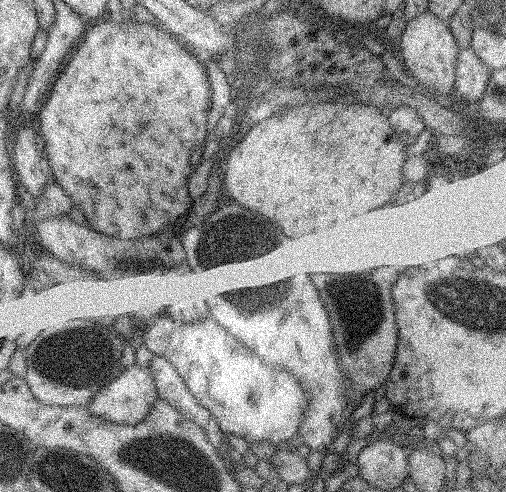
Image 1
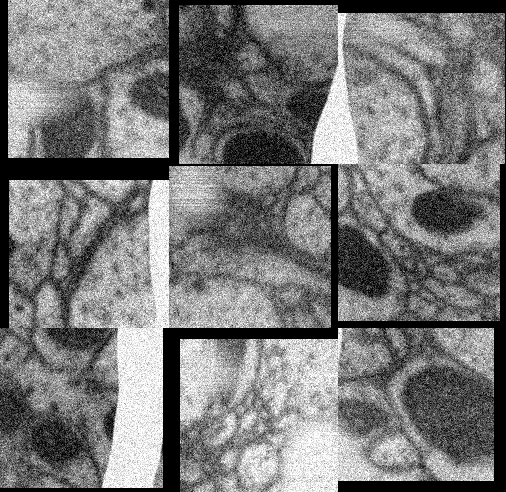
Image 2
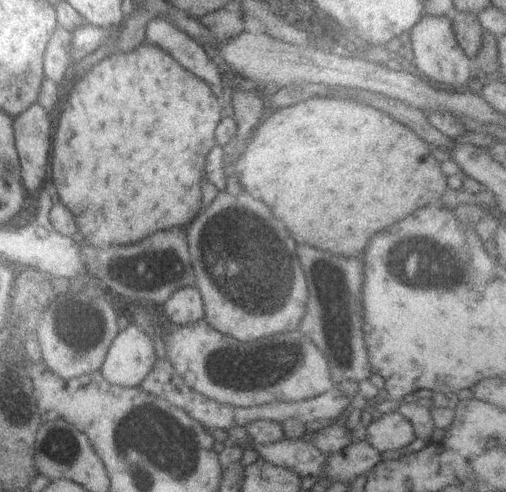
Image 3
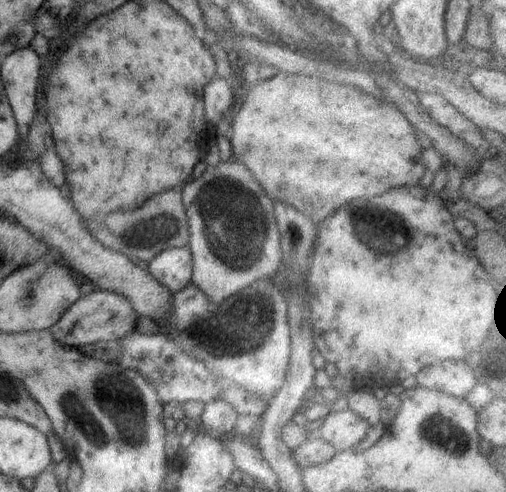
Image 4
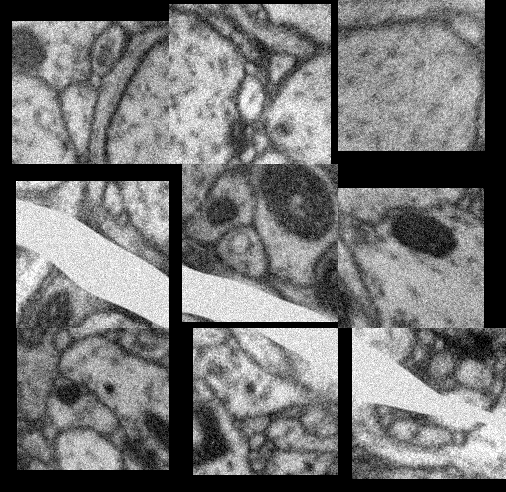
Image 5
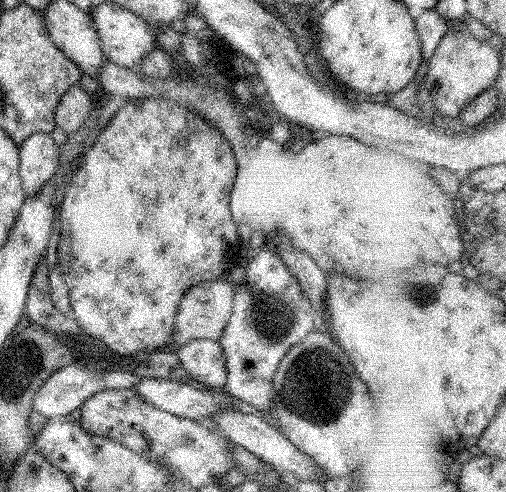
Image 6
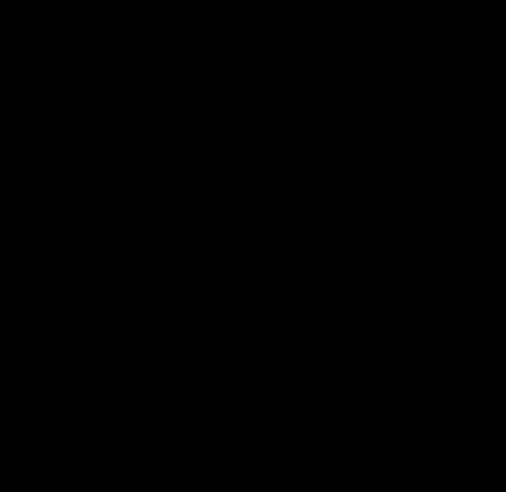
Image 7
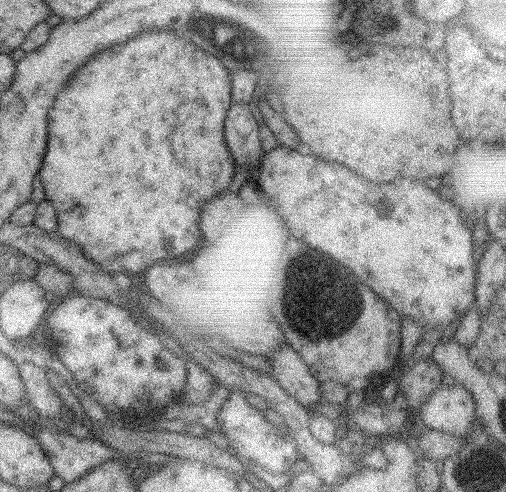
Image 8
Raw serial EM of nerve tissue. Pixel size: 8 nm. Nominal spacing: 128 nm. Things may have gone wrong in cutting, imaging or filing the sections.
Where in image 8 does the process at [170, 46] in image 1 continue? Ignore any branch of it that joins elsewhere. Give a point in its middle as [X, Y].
[137, 149]

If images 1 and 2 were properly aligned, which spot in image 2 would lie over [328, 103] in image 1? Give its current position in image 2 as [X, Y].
[220, 277]

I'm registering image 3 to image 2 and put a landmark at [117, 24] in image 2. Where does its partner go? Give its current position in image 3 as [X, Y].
[394, 185]

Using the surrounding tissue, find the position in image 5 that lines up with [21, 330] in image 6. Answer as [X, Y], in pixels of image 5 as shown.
[51, 285]

